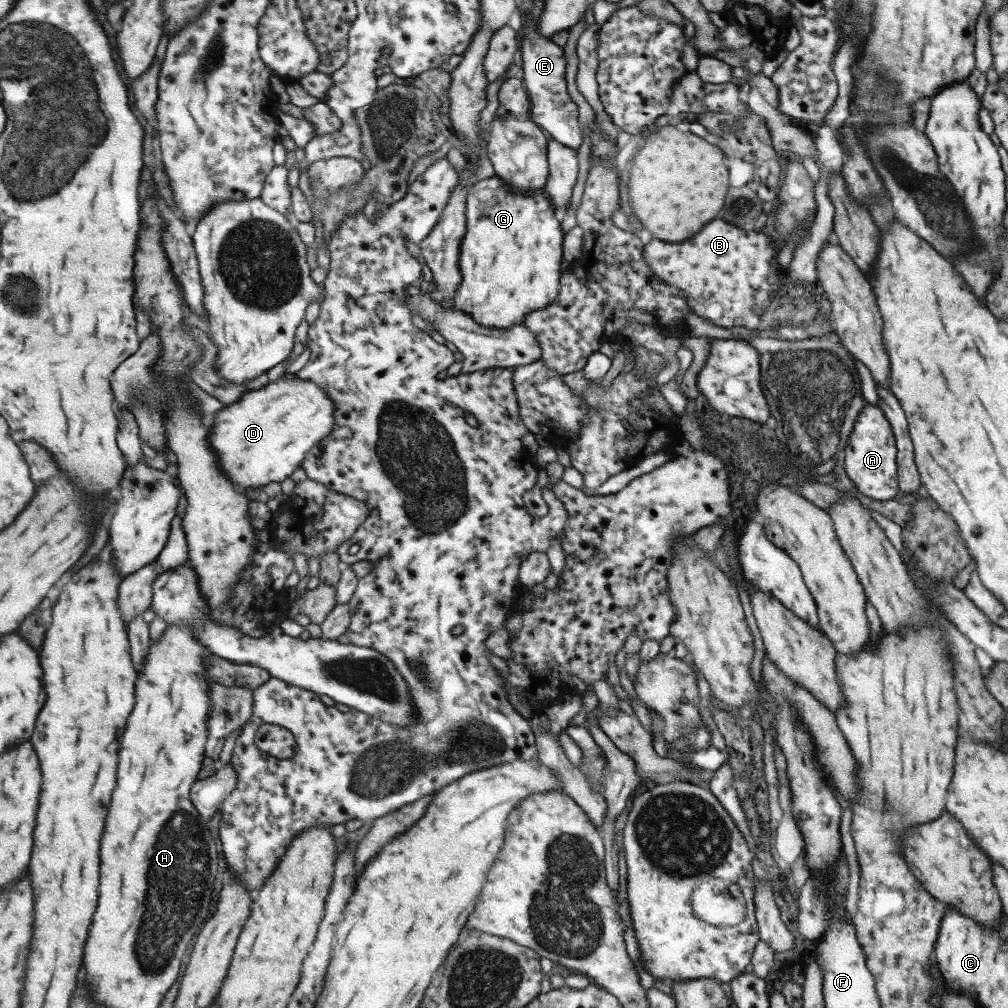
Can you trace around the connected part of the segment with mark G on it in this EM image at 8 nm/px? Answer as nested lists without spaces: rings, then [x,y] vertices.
[[[496,173],[481,179],[467,197],[467,234],[462,242],[460,269],[464,282],[456,292],[456,308],[468,312],[479,324],[491,329],[507,329],[523,325],[529,314],[556,302],[561,290],[563,234],[560,215],[547,190],[521,194]]]

